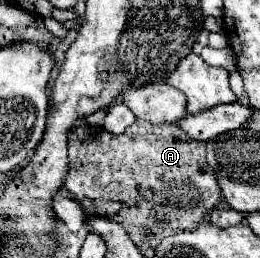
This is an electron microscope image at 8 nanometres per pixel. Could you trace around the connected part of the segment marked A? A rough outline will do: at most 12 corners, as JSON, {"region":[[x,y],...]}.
{"region":[[81,124],[65,188],[121,226],[193,230],[223,194],[205,142]]}

